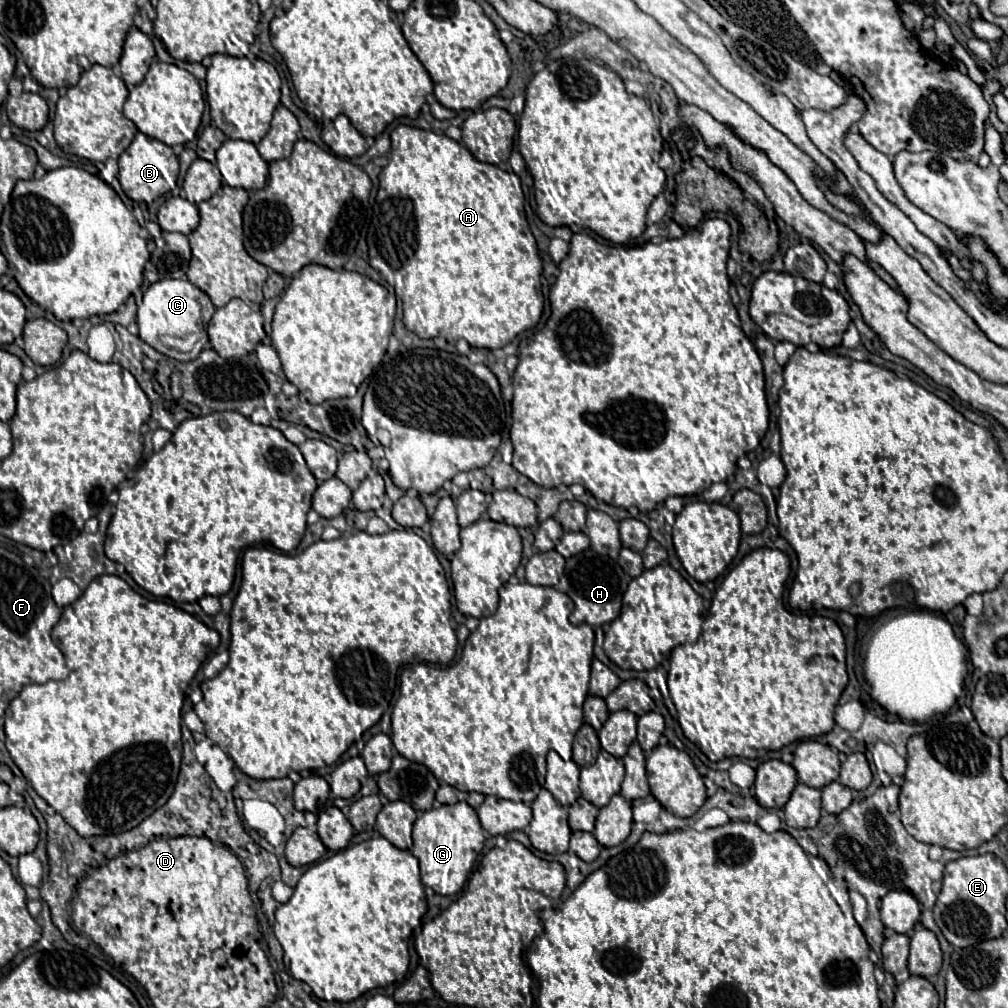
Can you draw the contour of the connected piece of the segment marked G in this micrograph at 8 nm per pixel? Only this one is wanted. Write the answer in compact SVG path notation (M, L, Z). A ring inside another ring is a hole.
M457 802L453 806L435 806L423 814L413 824L413 848L411 854L419 860L421 880L425 886L433 888L437 894L449 896L461 892L467 876L483 850L485 836L477 812L467 802Z

